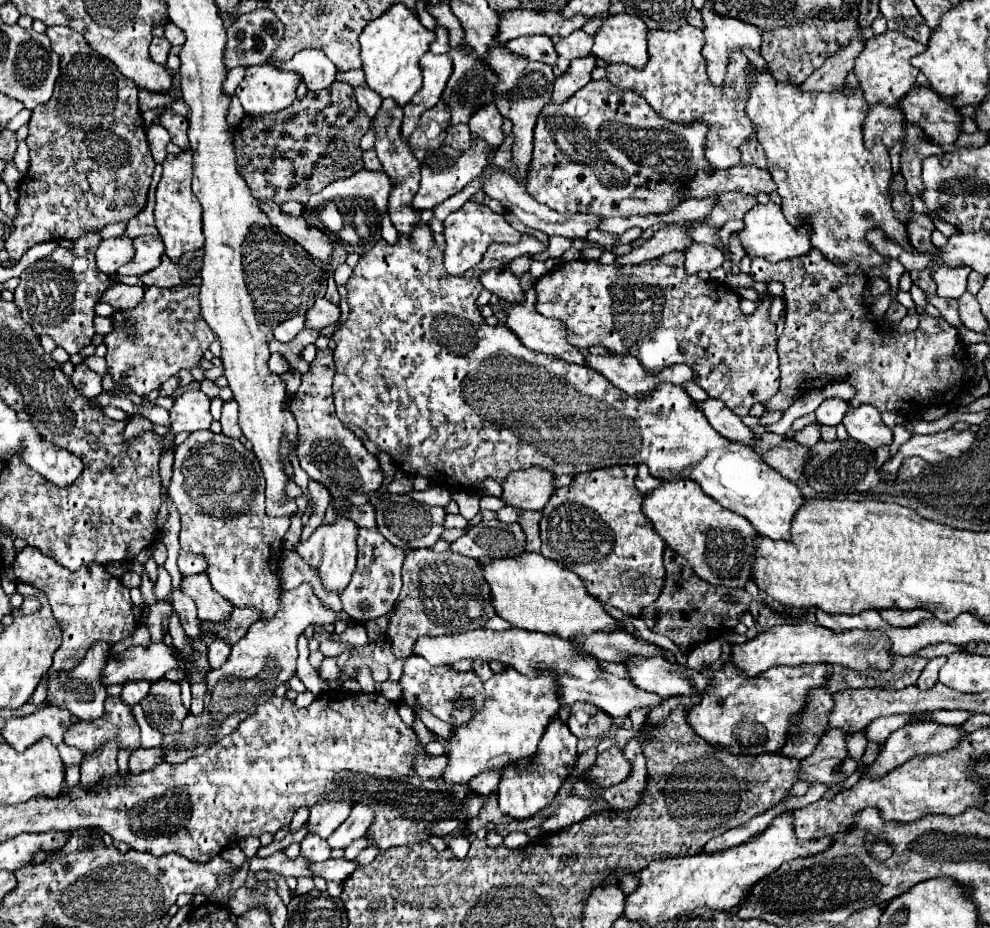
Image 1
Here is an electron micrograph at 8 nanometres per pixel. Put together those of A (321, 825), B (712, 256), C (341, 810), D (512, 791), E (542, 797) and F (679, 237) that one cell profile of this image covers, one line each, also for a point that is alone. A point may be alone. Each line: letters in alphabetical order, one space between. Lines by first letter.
A C
B
D E
F

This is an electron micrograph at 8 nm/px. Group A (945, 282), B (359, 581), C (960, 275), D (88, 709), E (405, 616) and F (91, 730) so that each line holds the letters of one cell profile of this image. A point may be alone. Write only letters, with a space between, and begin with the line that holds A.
A C
B
D
E
F

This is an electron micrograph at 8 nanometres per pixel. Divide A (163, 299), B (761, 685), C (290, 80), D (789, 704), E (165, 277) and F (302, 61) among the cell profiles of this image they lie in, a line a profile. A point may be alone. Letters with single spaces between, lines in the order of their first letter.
A
B D
C
E
F

